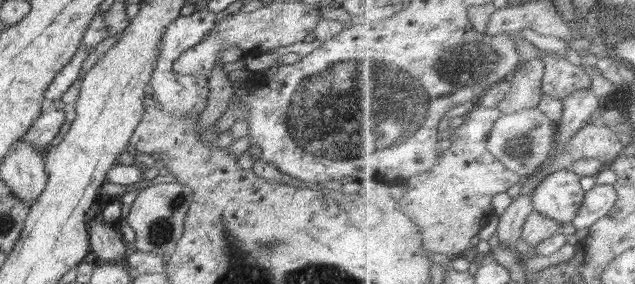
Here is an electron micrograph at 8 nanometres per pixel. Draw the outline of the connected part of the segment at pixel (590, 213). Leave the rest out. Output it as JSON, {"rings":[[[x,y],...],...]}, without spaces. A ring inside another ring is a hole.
{"rings":[[[601,184],[586,192],[585,203],[572,221],[574,227],[577,229],[593,227],[602,217],[611,213],[619,196],[616,184]]]}

